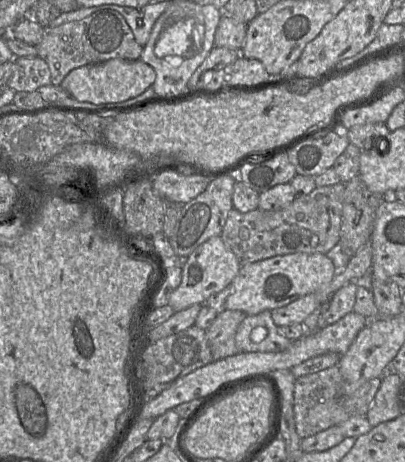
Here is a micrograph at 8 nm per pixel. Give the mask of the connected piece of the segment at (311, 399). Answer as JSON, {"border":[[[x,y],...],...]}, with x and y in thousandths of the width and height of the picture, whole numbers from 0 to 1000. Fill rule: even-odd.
{"border":[[[835,790],[731,818],[726,838],[728,924],[741,948],[758,948],[869,900],[904,900],[941,835],[948,812],[914,823],[859,829]]]}

